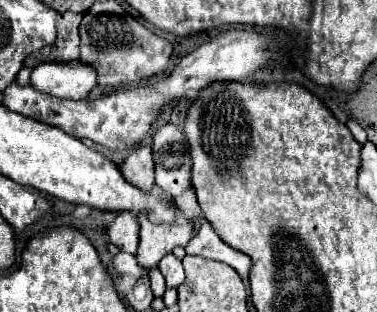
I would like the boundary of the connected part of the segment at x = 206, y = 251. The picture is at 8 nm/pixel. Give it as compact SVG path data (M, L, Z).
M198 217L198 219L200 219L200 231L186 245L186 253L228 263L230 267L234 267L238 271L238 275L244 281L248 281L250 267L252 267L252 261L248 259L248 255L244 255L242 251L238 251L238 249L230 247L228 243L224 243L218 237L218 233L214 231L214 227L206 221L206 217Z

